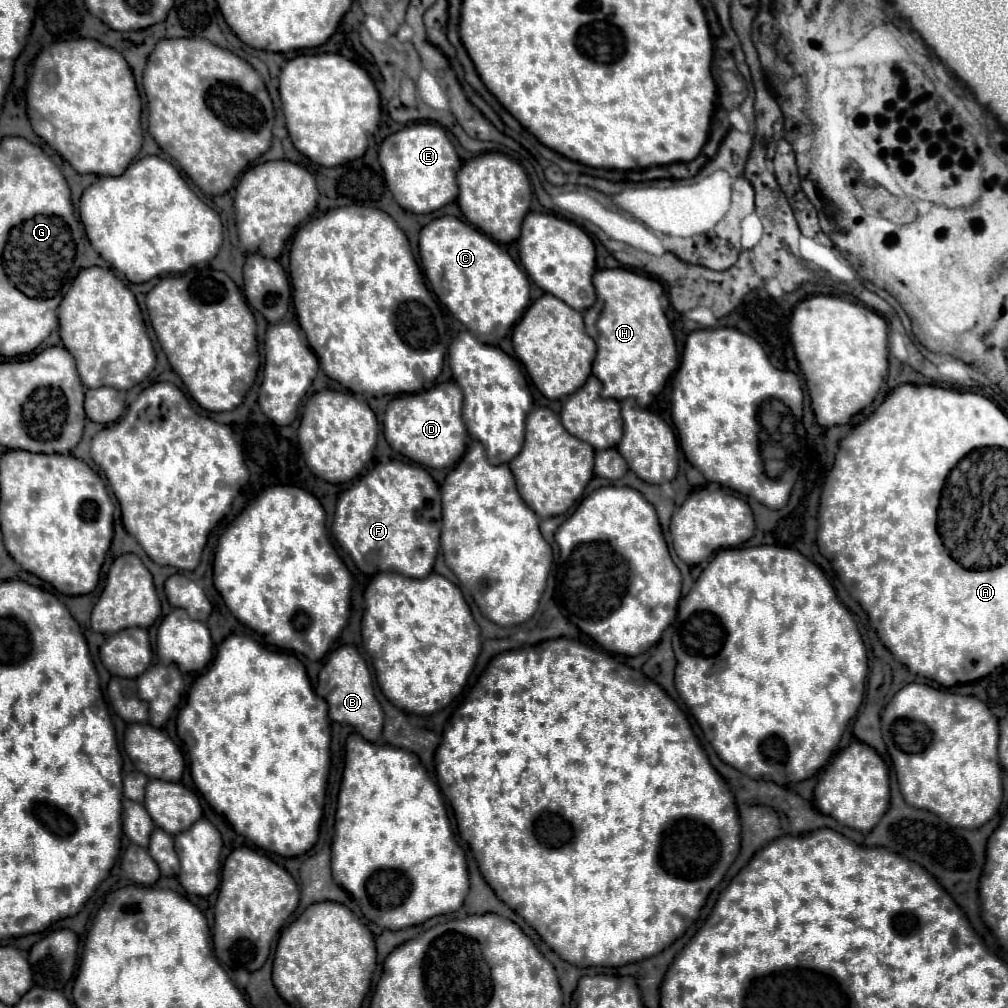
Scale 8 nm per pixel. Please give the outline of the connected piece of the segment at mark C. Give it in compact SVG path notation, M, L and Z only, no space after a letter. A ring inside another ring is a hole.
M456 216L436 218L422 228L420 258L426 280L430 282L438 300L446 304L448 310L454 314L454 318L458 318L470 332L476 332L480 338L488 342L500 342L506 334L510 334L510 330L516 326L516 322L522 318L524 310L530 304L528 276L518 268L512 256L504 248L500 248L494 240L476 230L472 224L466 224Z

